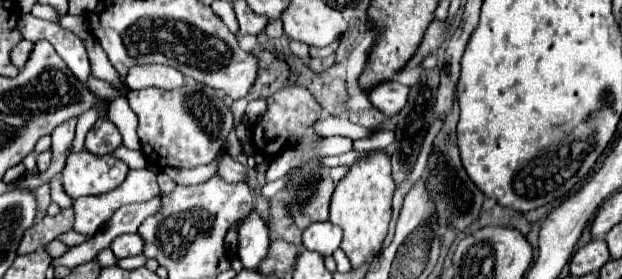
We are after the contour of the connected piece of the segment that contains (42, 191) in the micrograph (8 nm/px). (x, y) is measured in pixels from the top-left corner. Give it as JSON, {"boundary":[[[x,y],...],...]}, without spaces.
{"boundary":[[[49,182],[45,183],[43,186],[40,186],[35,191],[35,195],[38,207],[37,218],[42,219],[42,217],[47,214],[47,208],[51,203]]]}

